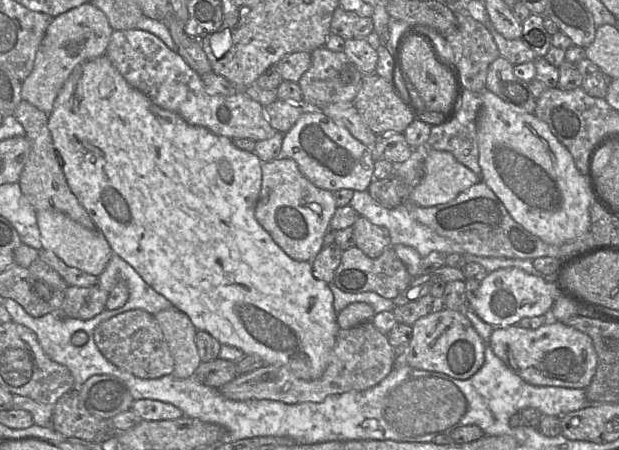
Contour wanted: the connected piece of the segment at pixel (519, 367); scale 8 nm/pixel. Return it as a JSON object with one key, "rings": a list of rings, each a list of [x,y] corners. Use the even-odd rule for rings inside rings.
{"rings":[[[551,320],[534,330],[519,325],[496,327],[490,338],[490,346],[515,374],[534,386],[585,389],[597,367],[597,354],[592,339],[557,320]]]}

